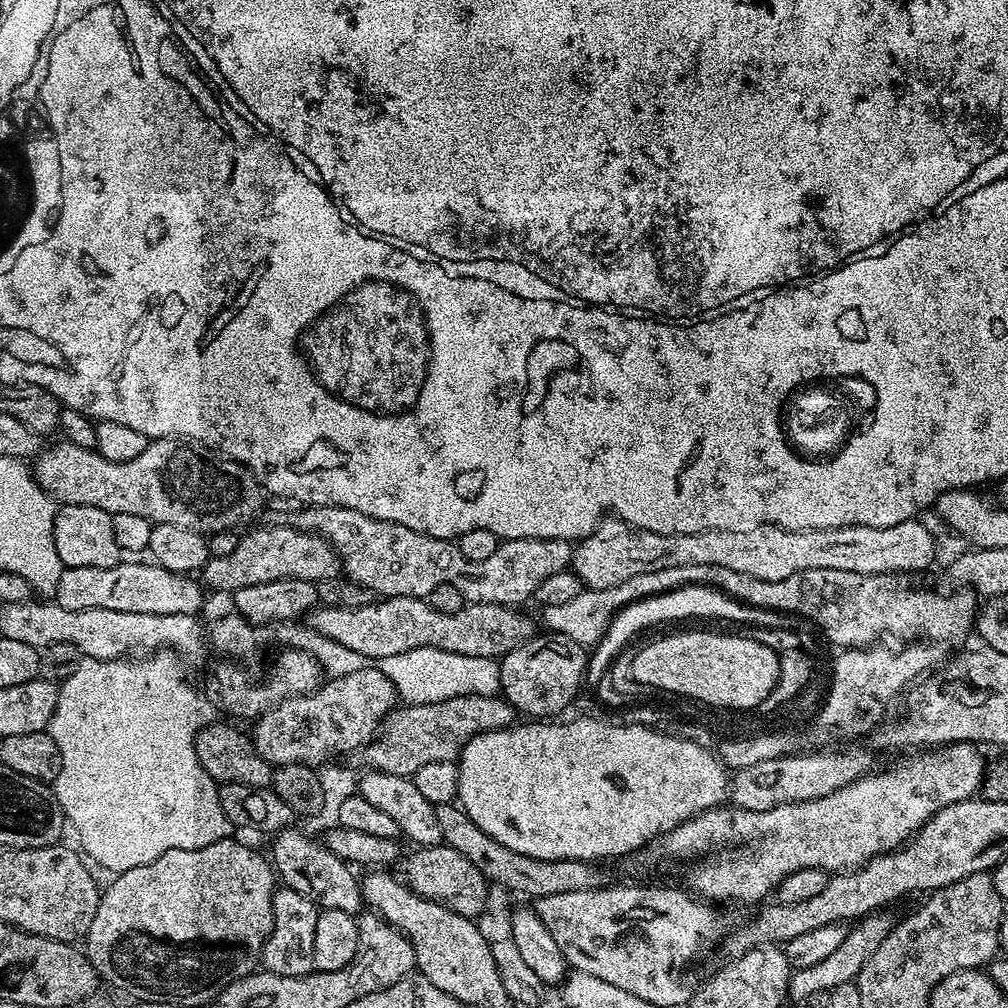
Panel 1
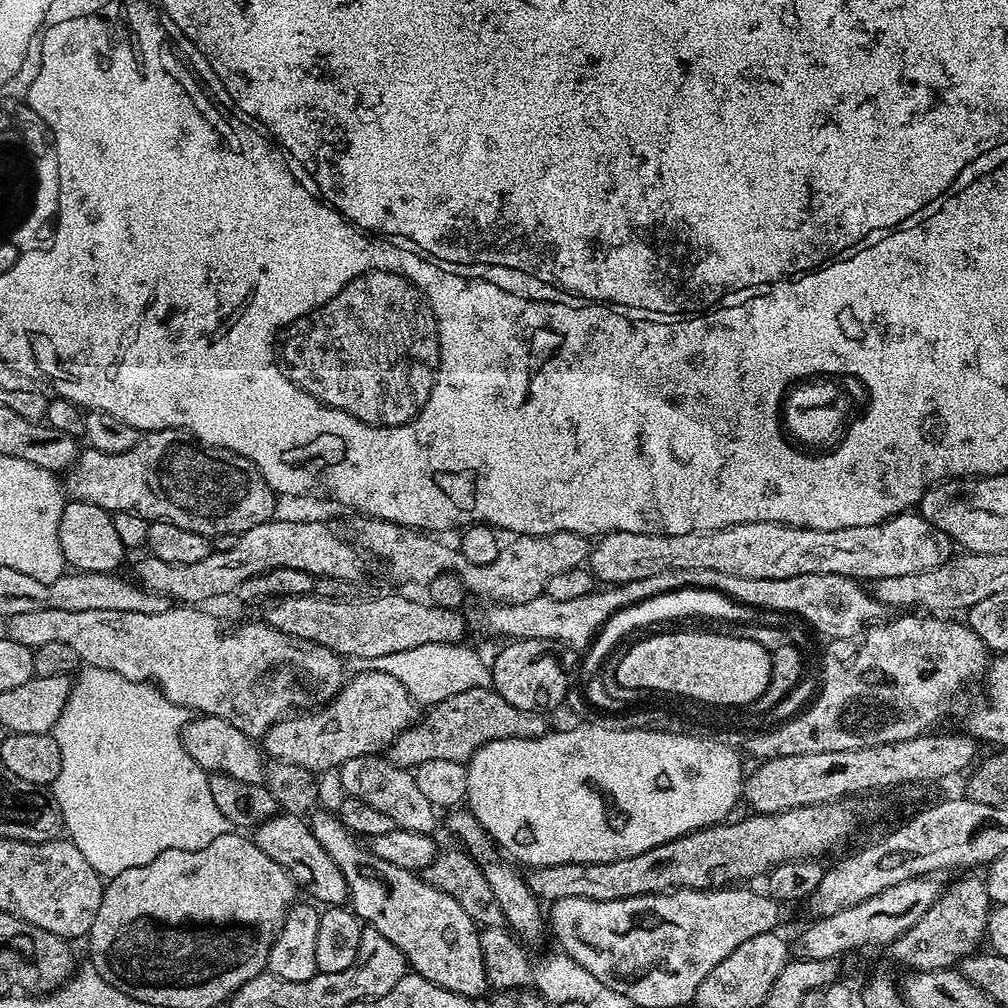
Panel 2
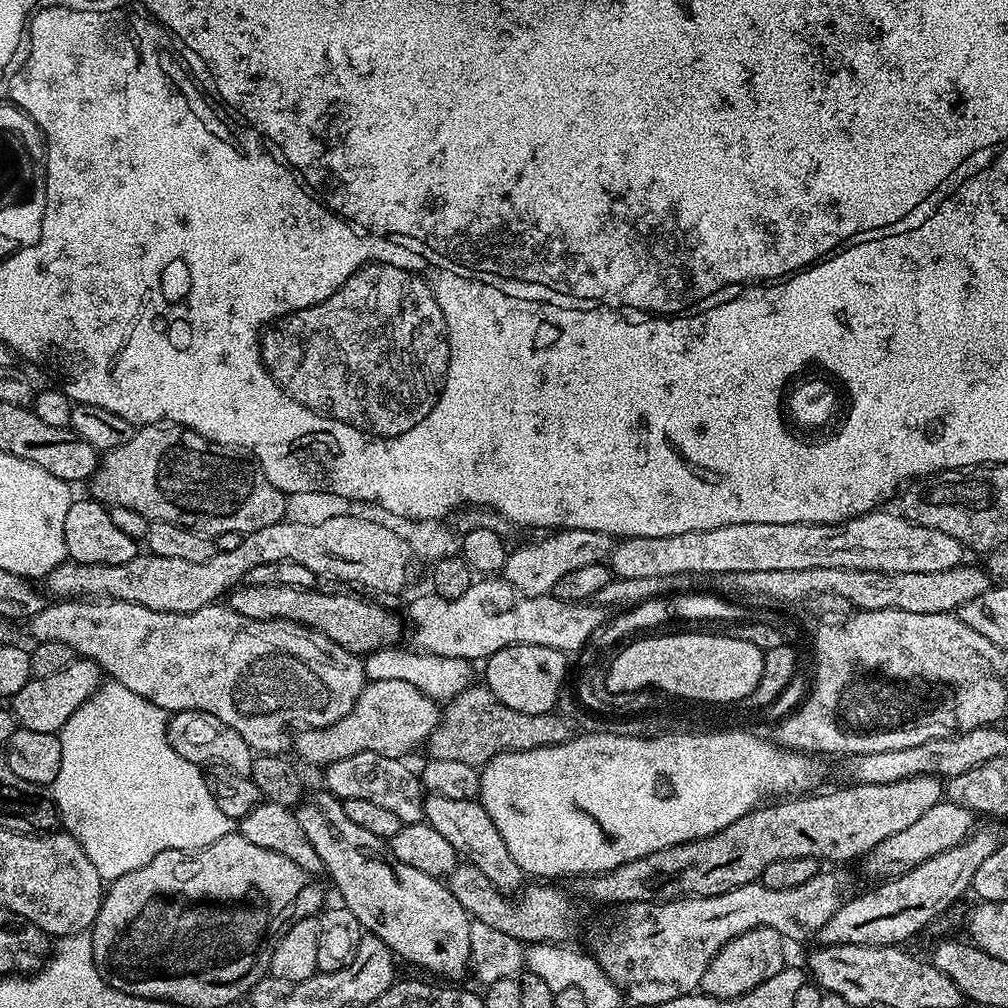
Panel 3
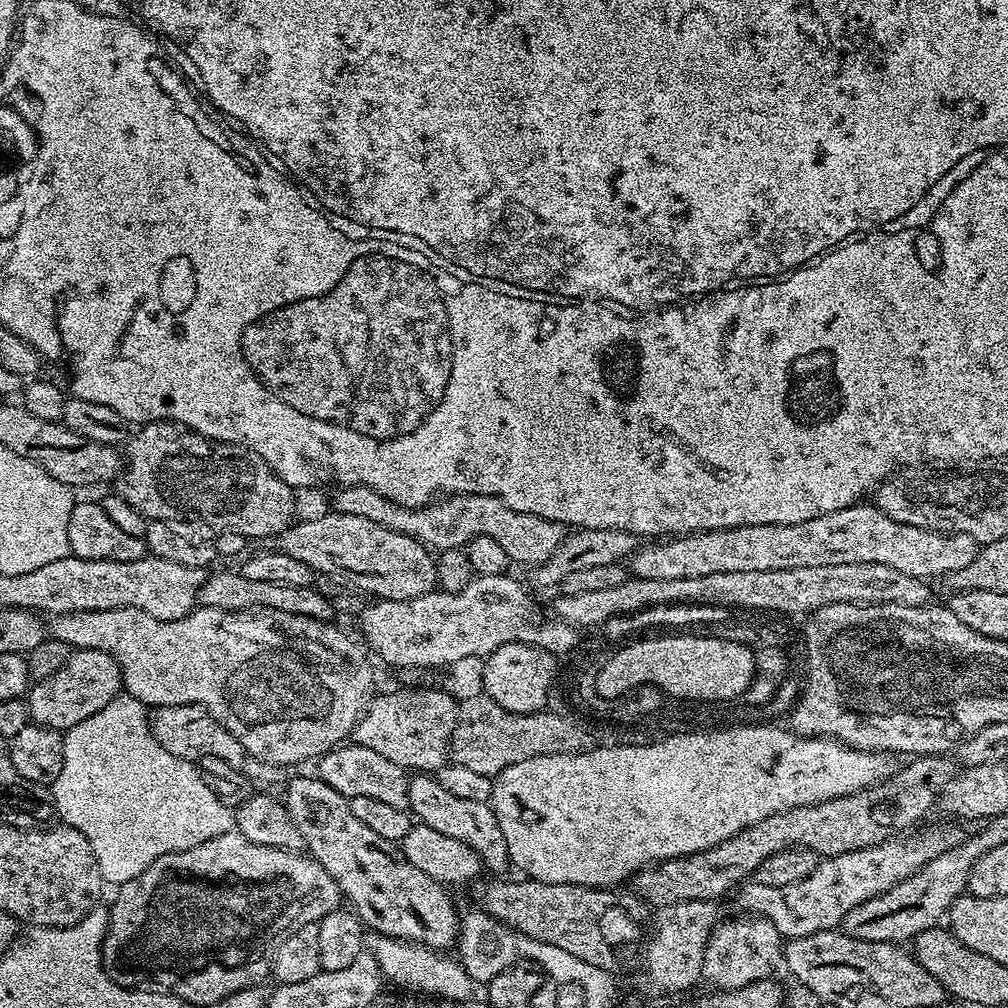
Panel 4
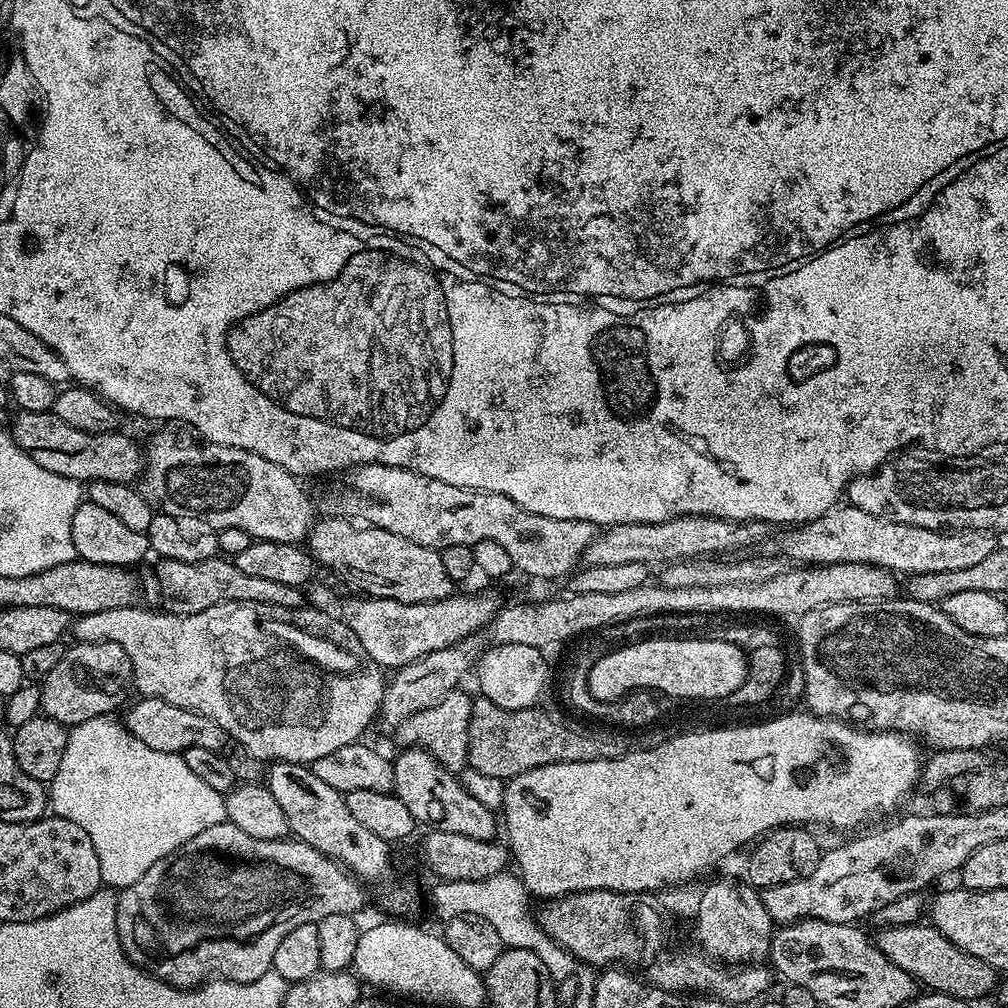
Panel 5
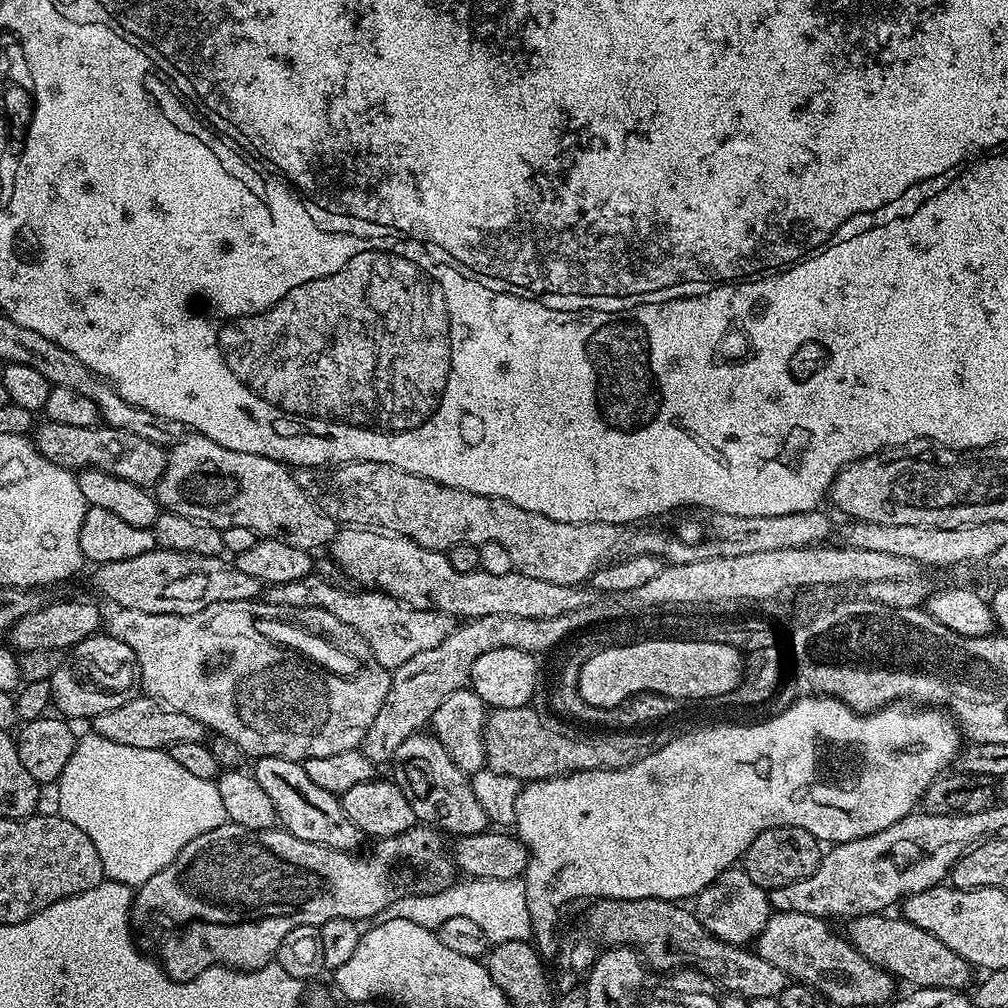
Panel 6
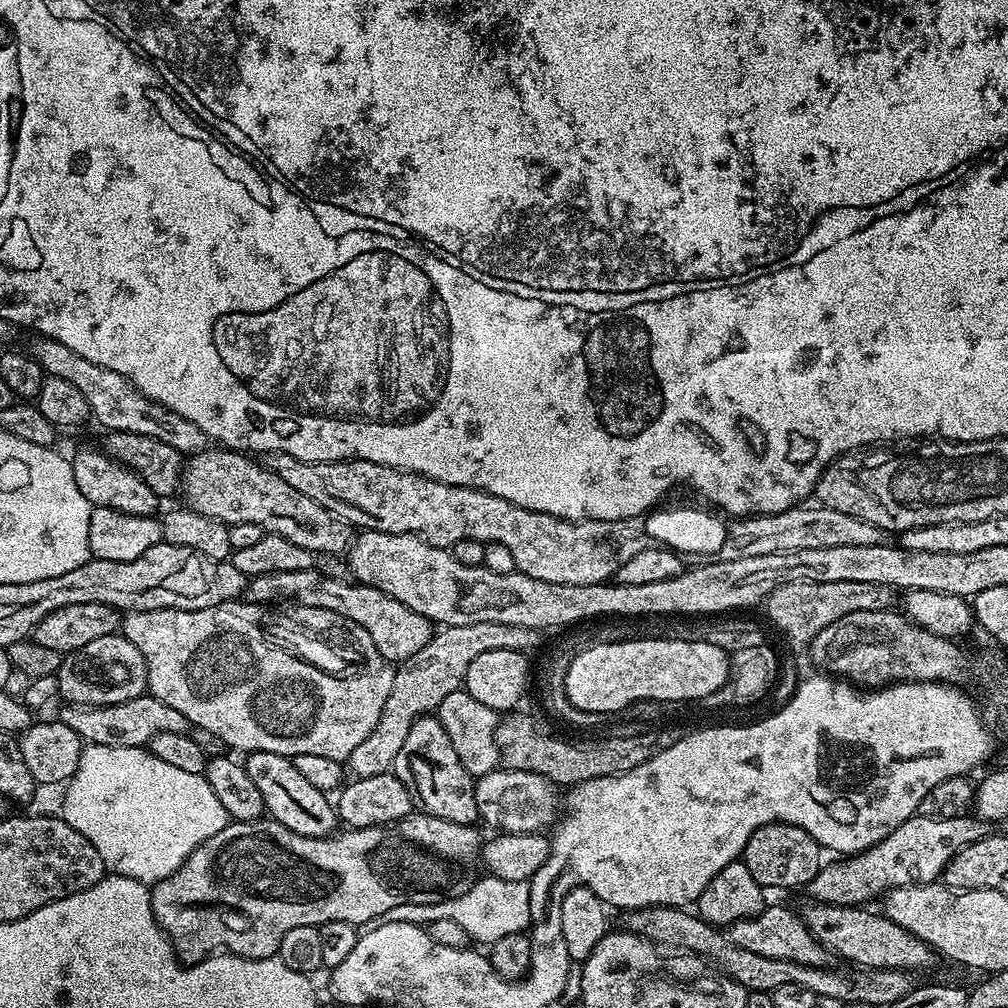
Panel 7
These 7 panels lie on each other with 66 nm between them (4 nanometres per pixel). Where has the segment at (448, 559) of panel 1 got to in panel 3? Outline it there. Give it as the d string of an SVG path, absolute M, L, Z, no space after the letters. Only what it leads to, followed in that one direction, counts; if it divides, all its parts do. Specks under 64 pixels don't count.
M561 528L551 534L544 534L537 544L524 544L509 551L502 571L503 579L514 586L523 596L547 596L552 588L570 570L581 566L594 566L605 563L612 555L613 537L598 530L578 530Z

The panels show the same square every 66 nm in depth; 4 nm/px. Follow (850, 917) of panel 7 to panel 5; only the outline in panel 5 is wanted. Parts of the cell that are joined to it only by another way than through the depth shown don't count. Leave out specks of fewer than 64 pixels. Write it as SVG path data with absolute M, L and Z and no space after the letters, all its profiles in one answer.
M931 923L904 924L900 928L884 926L879 931L874 936L876 948L886 953L894 963L902 965L925 989L969 1002L980 1000L983 996L991 997L995 993L997 969L982 962L982 958L974 958L974 954L966 954L966 950L954 946L954 942L933 928Z

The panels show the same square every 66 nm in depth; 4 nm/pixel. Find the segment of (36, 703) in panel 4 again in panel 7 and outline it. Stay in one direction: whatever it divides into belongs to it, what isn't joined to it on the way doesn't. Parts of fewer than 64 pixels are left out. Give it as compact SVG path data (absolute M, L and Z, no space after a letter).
M113 634L106 638L94 638L94 642L89 642L86 646L82 646L78 650L67 653L60 661L60 670L55 675L58 686L60 687L59 695L65 696L67 703L72 706L91 706L97 708L103 704L121 704L126 702L130 698L138 698L139 696L145 695L148 686L148 667L146 662L142 658L142 650L138 650L138 646L134 646L134 642L130 642L123 634Z

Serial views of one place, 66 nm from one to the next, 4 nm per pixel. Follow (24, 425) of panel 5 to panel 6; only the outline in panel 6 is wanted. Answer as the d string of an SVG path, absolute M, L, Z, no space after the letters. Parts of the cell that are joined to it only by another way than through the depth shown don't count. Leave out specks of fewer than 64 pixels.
M45 419L44 424L37 423L34 428L34 443L44 457L50 462L69 470L97 468L106 474L114 474L114 478L126 478L139 488L151 489L160 483L166 470L168 452L165 445L150 442L150 438L142 438L138 434L130 434L130 430L109 428L107 426L62 426L62 422Z

